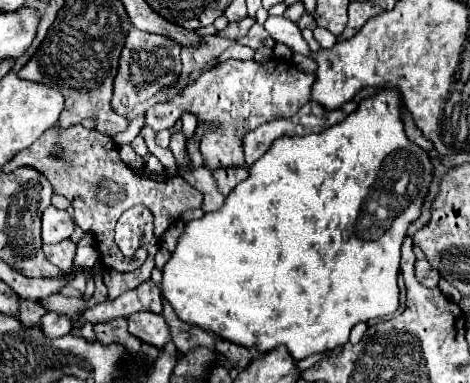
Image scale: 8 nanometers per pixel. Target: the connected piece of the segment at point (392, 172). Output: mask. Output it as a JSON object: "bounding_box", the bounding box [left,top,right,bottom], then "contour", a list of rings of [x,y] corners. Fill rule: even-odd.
{"bounding_box":[160,90,432,360],"contour":[[[382,90],[382,92],[374,94],[372,98],[364,100],[364,102],[358,106],[358,110],[352,112],[344,122],[340,122],[340,124],[328,128],[328,130],[322,132],[322,134],[310,134],[310,136],[304,136],[304,138],[278,138],[278,140],[272,144],[272,148],[270,148],[256,164],[250,166],[248,172],[250,172],[250,176],[248,176],[244,182],[240,182],[240,184],[226,196],[224,206],[222,206],[220,210],[208,212],[208,214],[204,214],[202,218],[190,220],[190,222],[186,224],[186,228],[184,228],[182,236],[178,238],[178,244],[176,244],[176,248],[174,248],[174,252],[172,252],[172,256],[170,256],[170,260],[168,260],[168,262],[164,264],[164,268],[162,268],[162,286],[160,286],[162,298],[172,306],[172,310],[176,312],[176,316],[178,316],[182,322],[192,324],[192,326],[198,326],[198,328],[202,328],[202,330],[206,330],[206,332],[210,332],[210,334],[222,338],[222,340],[234,342],[234,344],[238,344],[238,346],[254,348],[254,350],[258,350],[258,352],[262,352],[262,354],[266,354],[268,350],[274,350],[274,348],[278,348],[278,346],[286,346],[286,348],[288,348],[288,354],[290,354],[294,360],[302,360],[302,358],[306,358],[306,356],[312,356],[312,354],[318,354],[318,352],[324,352],[324,350],[334,350],[334,348],[338,348],[338,346],[344,346],[344,344],[348,342],[348,336],[350,336],[352,326],[356,326],[358,322],[370,322],[370,320],[374,320],[374,318],[382,318],[382,316],[388,316],[388,314],[392,314],[392,312],[398,310],[398,284],[396,284],[396,280],[398,280],[398,270],[400,270],[400,246],[402,246],[402,242],[404,242],[404,238],[406,238],[406,230],[408,230],[410,222],[416,220],[416,218],[420,216],[420,206],[422,206],[422,202],[424,202],[424,196],[426,196],[426,192],[428,192],[428,182],[430,182],[430,178],[432,178],[432,164],[430,164],[428,154],[426,154],[424,150],[420,150],[416,144],[412,144],[412,142],[406,138],[406,134],[404,134],[402,120],[400,120],[400,94],[398,94],[398,90]],[[376,194],[378,194],[380,198],[376,200],[376,210],[374,210],[374,206],[370,206],[368,202],[370,202],[372,196],[376,196]]]}

